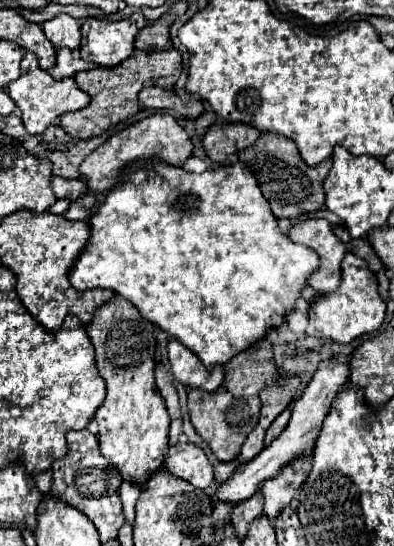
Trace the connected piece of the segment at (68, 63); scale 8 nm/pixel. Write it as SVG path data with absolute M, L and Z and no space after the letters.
M60 48L58 50L58 60L56 60L56 66L50 70L50 74L54 78L64 78L64 76L74 76L76 72L80 70L88 70L88 68L94 68L96 64L92 62L84 62L80 58L80 50L70 50L70 48Z

